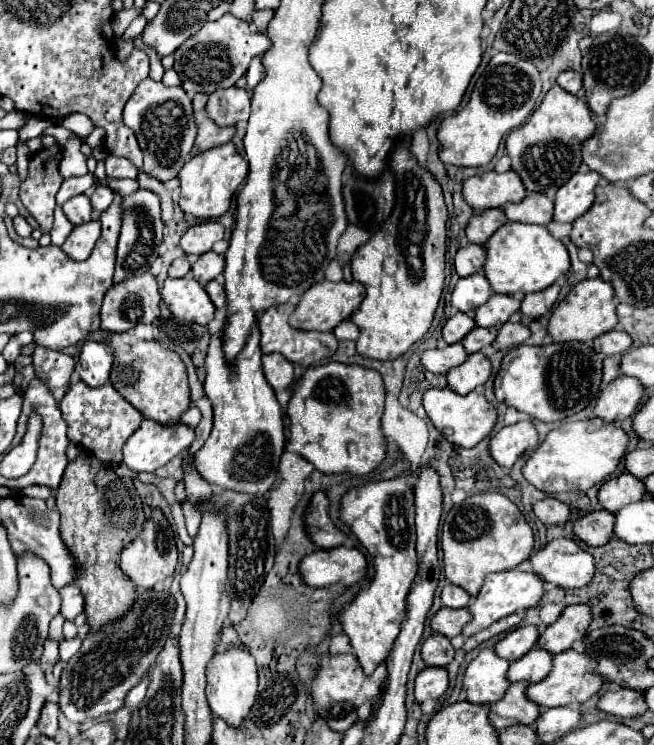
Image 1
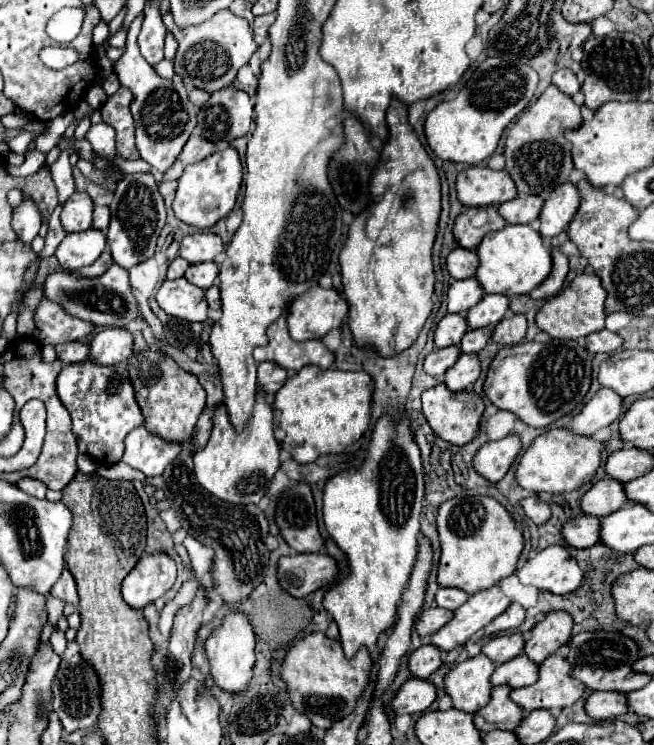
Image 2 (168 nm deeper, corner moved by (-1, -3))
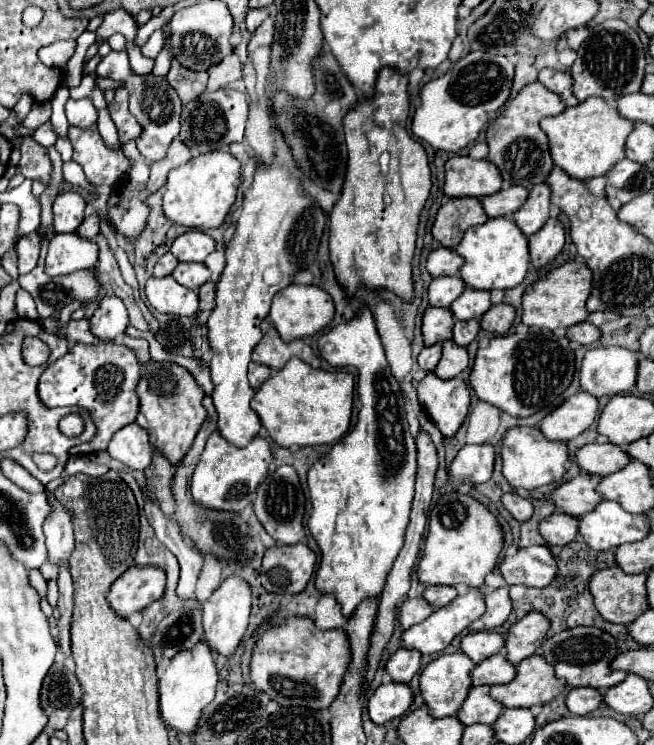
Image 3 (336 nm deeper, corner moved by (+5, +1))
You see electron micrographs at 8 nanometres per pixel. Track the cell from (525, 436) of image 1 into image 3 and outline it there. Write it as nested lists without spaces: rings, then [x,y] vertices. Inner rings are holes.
[[[464,445],[454,457],[448,469],[448,483],[460,485],[460,481],[478,485],[492,477],[494,447],[492,445]]]

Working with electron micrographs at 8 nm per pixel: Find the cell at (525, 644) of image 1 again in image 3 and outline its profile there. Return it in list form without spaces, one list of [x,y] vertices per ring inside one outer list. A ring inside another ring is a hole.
[[[478,631],[468,633],[460,641],[460,651],[468,655],[474,663],[484,661],[490,655],[496,655],[504,649],[504,637],[494,631]]]

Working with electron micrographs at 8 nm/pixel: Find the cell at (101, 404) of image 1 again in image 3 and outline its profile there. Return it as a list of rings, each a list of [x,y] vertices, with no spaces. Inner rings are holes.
[[[94,343],[94,345],[72,345],[70,351],[40,375],[38,397],[46,407],[78,405],[92,413],[96,423],[96,437],[90,443],[76,445],[70,455],[90,455],[104,451],[112,435],[124,425],[136,421],[138,395],[136,385],[140,381],[140,363],[130,347],[120,343]]]

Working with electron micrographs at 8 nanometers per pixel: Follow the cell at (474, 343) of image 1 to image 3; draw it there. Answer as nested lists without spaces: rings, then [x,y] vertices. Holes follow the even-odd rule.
[[[468,319],[468,321],[456,321],[456,325],[454,325],[454,335],[452,335],[452,341],[456,343],[456,345],[462,345],[462,347],[466,347],[468,343],[466,341],[472,341],[476,335],[478,335],[478,331],[480,331],[480,323],[478,323],[478,319]]]

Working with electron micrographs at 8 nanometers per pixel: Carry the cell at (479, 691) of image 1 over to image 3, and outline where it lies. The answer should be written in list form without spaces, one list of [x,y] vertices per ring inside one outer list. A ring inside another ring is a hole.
[[[446,653],[426,665],[420,675],[420,695],[432,717],[448,717],[462,707],[472,687],[472,669],[474,663],[462,653]]]

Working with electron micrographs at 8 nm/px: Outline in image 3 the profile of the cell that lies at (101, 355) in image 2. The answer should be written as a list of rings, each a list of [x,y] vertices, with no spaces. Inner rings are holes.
[[[114,295],[102,297],[90,323],[92,323],[92,333],[100,339],[114,341],[120,335],[124,335],[124,329],[128,327],[128,313],[122,299]]]

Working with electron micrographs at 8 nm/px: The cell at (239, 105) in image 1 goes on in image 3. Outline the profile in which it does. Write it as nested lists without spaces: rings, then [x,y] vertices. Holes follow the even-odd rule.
[[[218,89],[214,93],[202,93],[202,97],[190,101],[182,109],[182,129],[180,139],[188,145],[192,157],[222,149],[224,145],[242,141],[244,125],[248,121],[248,101],[246,95],[234,89]]]

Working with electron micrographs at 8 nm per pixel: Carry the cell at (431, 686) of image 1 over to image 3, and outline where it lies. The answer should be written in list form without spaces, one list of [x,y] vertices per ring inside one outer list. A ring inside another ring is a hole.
[[[404,683],[380,685],[368,699],[368,715],[372,723],[384,725],[386,721],[398,719],[412,705],[412,691]]]

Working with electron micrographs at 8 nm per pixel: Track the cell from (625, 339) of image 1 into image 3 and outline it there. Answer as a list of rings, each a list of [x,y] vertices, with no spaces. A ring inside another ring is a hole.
[[[578,323],[566,331],[566,337],[580,345],[590,345],[600,339],[600,329],[594,327],[592,323]]]

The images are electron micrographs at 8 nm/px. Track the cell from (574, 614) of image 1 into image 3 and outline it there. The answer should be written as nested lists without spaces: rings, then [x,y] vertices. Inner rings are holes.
[[[530,611],[526,617],[518,619],[506,633],[506,659],[518,665],[522,659],[538,653],[548,629],[550,621],[538,611]]]

